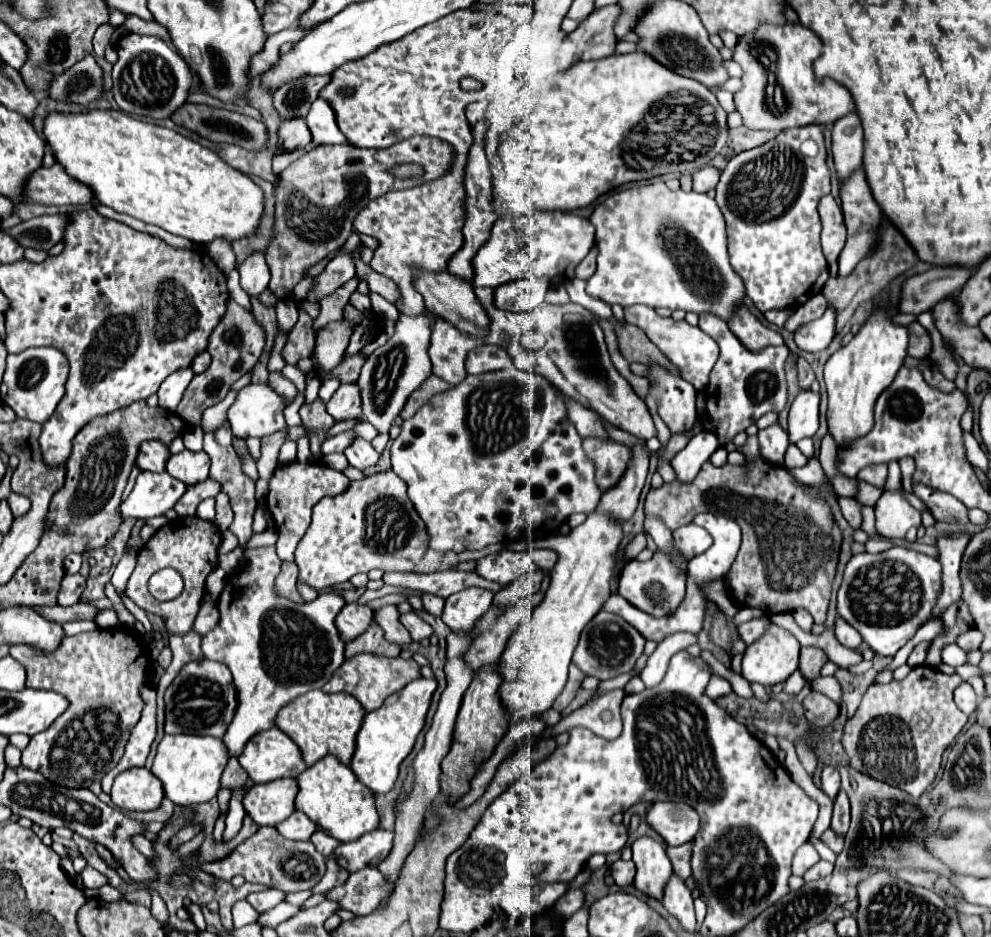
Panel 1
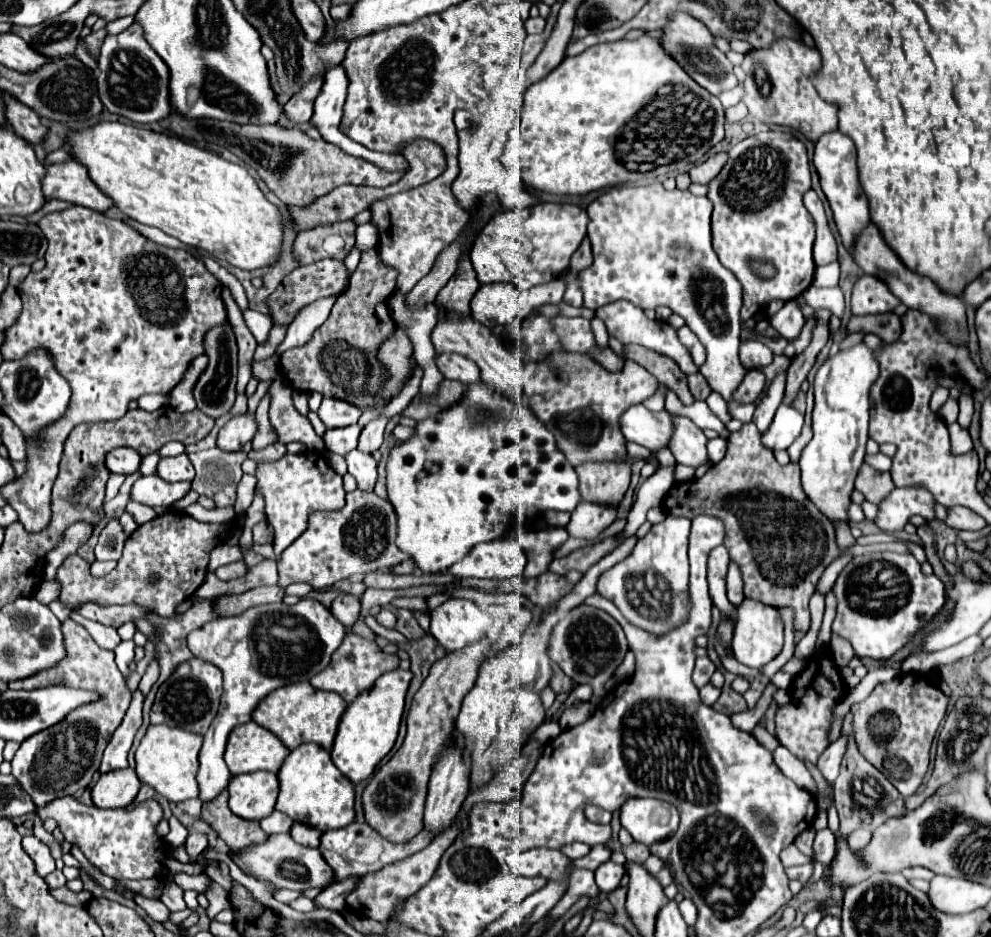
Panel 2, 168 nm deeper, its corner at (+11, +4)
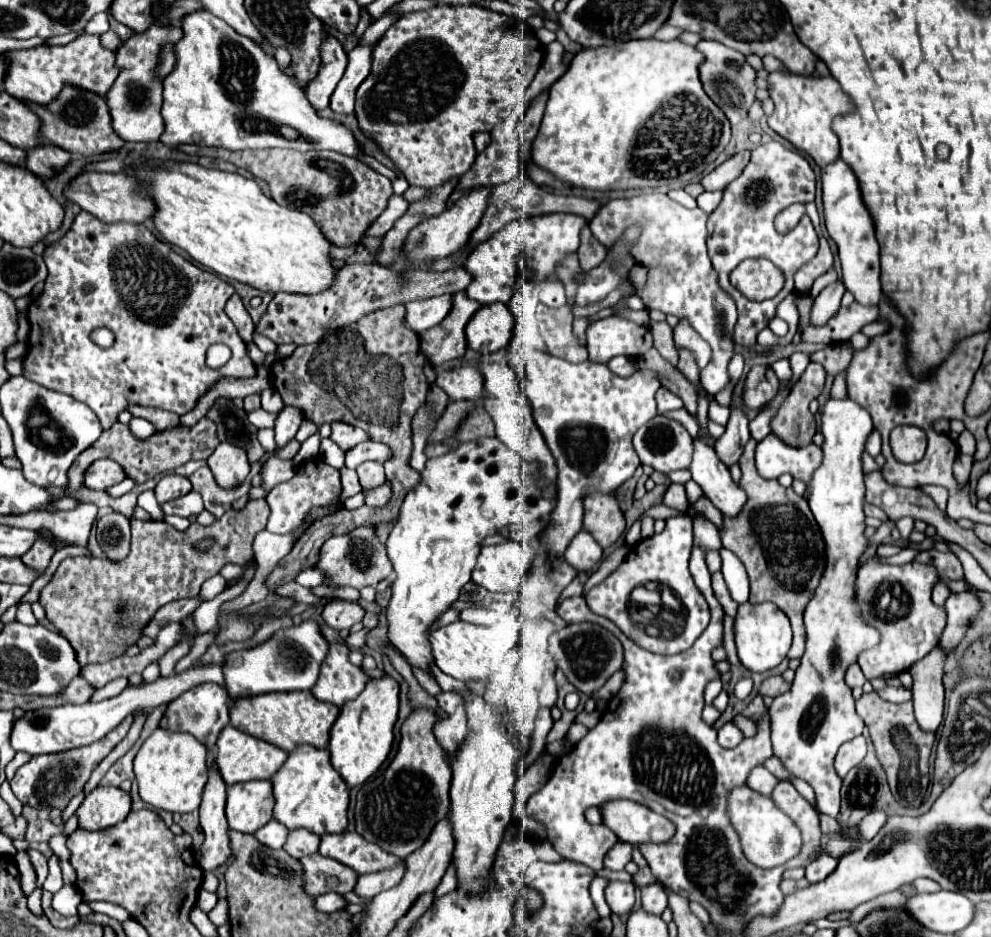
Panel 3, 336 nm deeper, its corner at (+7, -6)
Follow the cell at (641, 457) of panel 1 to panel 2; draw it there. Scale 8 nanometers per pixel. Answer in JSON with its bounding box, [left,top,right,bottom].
[566,503,616,541]

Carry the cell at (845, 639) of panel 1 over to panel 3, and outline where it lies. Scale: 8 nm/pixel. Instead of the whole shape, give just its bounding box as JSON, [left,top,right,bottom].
[846,663,866,687]

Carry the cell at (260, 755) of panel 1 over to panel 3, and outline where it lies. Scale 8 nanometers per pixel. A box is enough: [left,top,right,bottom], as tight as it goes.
[216,725,288,785]

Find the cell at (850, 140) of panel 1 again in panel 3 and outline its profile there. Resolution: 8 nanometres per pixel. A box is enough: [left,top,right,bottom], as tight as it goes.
[822,159,882,305]

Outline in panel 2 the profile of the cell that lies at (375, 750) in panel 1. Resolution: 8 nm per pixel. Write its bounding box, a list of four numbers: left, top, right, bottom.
[330,669,412,783]

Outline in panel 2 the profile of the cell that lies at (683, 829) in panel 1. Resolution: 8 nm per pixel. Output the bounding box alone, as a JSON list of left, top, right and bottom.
[620,799,678,845]

